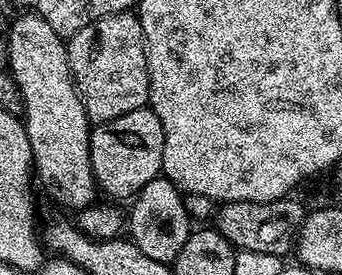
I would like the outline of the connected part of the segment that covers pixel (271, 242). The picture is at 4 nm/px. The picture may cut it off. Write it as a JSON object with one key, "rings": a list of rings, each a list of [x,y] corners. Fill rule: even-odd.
{"rings":[[[295,197],[269,201],[268,203],[258,203],[257,201],[233,201],[224,203],[214,212],[214,230],[220,231],[231,246],[239,251],[252,250],[255,253],[269,253],[280,257],[286,256],[286,251],[290,252],[295,246],[295,240],[299,238],[299,230],[305,218],[305,210]]]}

